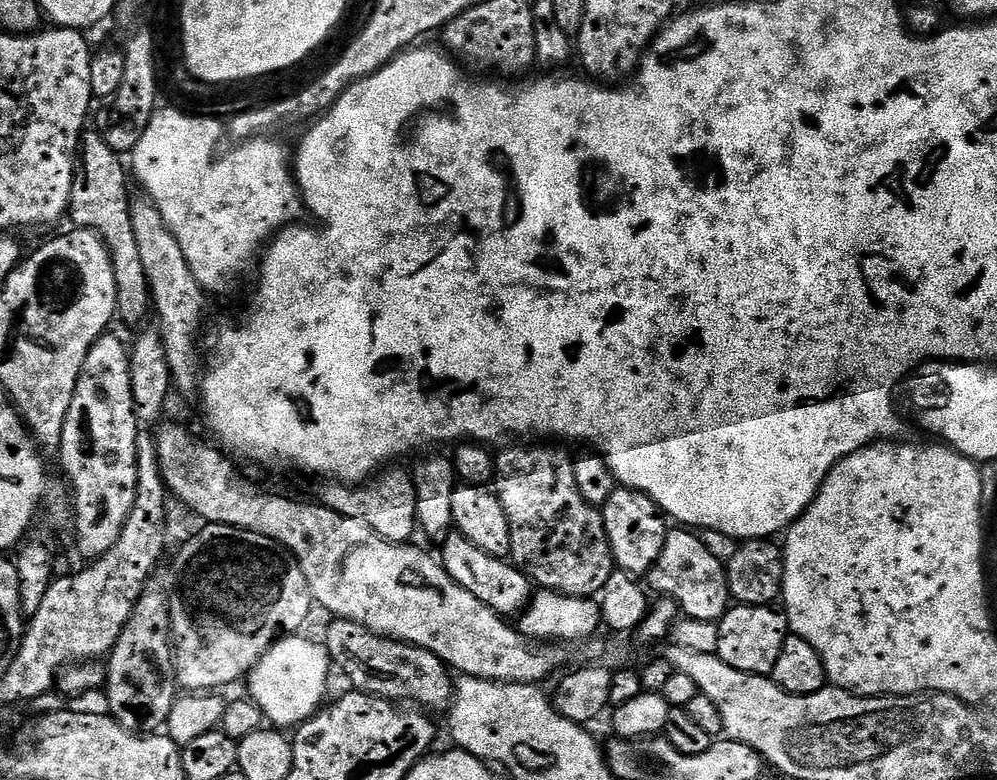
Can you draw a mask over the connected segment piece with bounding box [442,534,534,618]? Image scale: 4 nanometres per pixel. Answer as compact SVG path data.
M459 534L449 535L448 539L443 541L442 548L444 548L444 556L442 555L444 569L450 574L450 578L454 578L454 582L458 582L458 586L474 594L478 602L482 602L498 616L512 618L512 615L515 617L523 613L528 601L534 595L534 588L528 577L515 564L507 559L486 554L486 550L474 546L474 542Z

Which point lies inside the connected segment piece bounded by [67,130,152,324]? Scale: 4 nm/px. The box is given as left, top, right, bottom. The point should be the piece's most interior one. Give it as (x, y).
(99, 202)

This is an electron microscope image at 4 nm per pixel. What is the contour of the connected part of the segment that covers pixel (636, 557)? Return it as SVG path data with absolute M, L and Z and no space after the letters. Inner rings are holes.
M618 486L602 506L602 515L615 567L630 576L647 577L658 562L670 531L664 513L649 498L648 493Z

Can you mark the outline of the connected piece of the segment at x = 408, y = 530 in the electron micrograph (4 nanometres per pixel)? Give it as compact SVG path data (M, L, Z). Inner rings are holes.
M385 471L383 474L369 479L359 486L349 486L339 482L329 483L327 485L329 488L325 490L324 497L322 497L322 503L324 507L334 510L346 518L354 518L358 522L370 526L370 530L374 530L374 534L386 538L392 544L406 544L413 539L411 536L417 535L418 532L416 522L416 487L412 485L412 476L409 473L387 472Z

